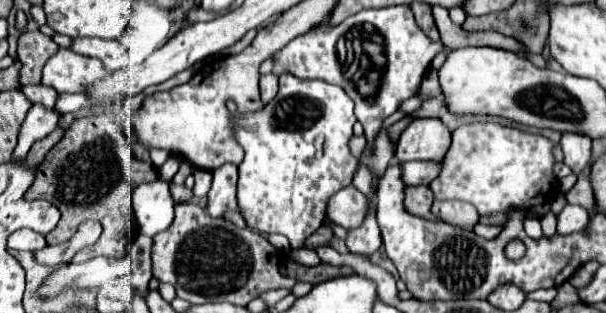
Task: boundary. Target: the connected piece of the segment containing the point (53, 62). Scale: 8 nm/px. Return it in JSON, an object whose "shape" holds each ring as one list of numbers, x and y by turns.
{"shape":[[61,48,47,60,41,82,55,88,59,94,77,94,89,92,91,84,105,76,107,72,97,58,81,56,69,48]]}

